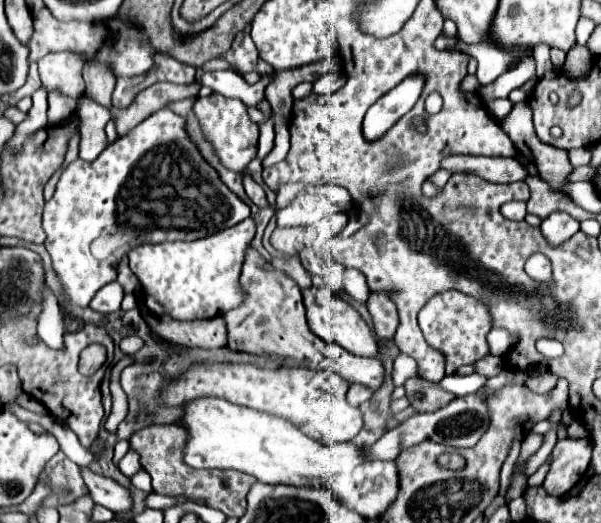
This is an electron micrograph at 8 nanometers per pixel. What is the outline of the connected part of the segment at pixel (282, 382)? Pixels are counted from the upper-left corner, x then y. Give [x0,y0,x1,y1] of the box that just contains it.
[162,364,364,444]

